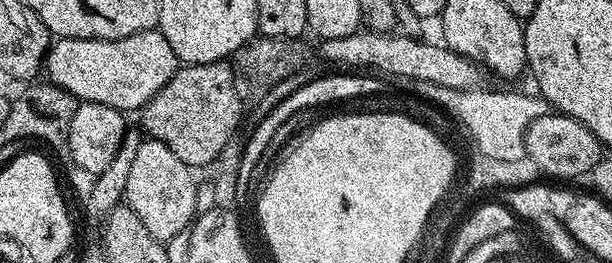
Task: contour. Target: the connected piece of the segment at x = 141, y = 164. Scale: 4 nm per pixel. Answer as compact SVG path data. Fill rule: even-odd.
M150 137L144 138L140 142L137 149L137 158L133 160L133 170L129 173L125 203L141 219L142 224L149 229L149 233L164 245L171 238L176 237L180 231L190 228L196 218L195 188L197 179L195 175L194 177L191 175L194 175L192 168L187 167L185 161L181 161L181 157L177 157L177 153L173 153L173 149L169 149L169 145Z

